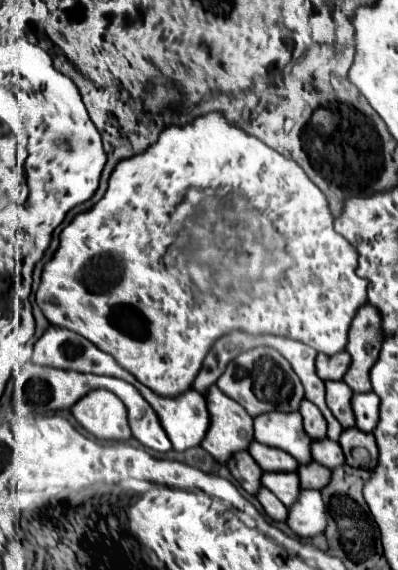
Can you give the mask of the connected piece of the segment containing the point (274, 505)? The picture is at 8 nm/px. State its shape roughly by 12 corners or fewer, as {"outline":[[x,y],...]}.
{"outline":[[261,486],[255,498],[271,520],[283,522],[287,508]]}

